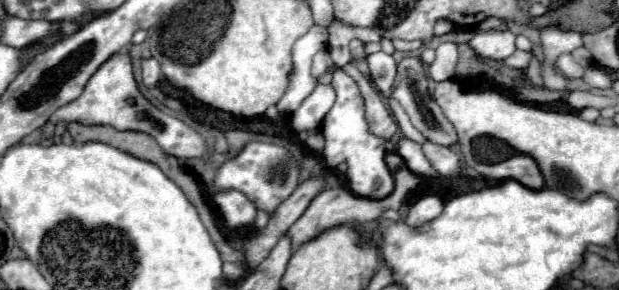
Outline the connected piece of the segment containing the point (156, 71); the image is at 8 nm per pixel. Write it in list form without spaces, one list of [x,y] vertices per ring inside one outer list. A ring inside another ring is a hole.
[[[144,59],[142,61],[142,77],[144,77],[146,87],[156,87],[162,79],[160,63],[156,59]]]

